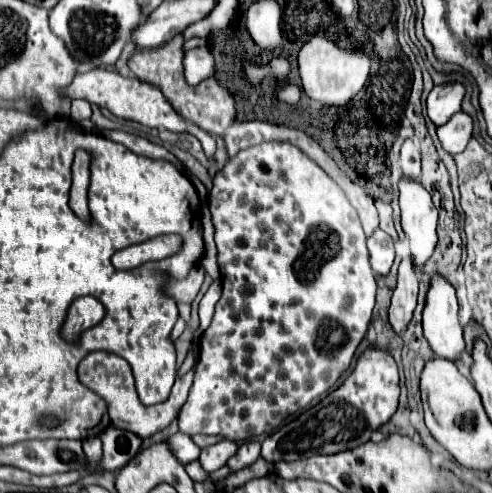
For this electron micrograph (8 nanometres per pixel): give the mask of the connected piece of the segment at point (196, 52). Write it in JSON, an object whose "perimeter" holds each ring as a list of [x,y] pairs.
{"perimeter":[[[207,46],[193,48],[193,50],[189,50],[185,54],[183,66],[185,66],[185,80],[187,80],[187,84],[195,86],[201,80],[213,76],[213,54],[211,54],[211,50]]]}

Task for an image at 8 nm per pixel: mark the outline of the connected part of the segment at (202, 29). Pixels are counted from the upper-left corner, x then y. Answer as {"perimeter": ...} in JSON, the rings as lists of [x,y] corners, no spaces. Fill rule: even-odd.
{"perimeter":[[[203,18],[201,22],[195,22],[195,24],[191,24],[187,30],[185,30],[185,38],[193,38],[193,36],[209,36],[209,32],[211,32],[211,26],[209,26],[209,20],[207,18]]]}

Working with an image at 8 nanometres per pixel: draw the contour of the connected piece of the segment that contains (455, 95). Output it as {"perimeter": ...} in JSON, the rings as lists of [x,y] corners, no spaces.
{"perimeter":[[[461,84],[435,86],[427,98],[427,116],[435,126],[445,124],[453,114],[461,110],[465,88]]]}

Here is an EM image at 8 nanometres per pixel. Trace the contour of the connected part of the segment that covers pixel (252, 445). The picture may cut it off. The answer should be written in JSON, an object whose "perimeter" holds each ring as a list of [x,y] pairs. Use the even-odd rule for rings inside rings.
{"perimeter":[[[243,442],[239,446],[237,454],[231,456],[231,460],[227,462],[229,470],[241,470],[241,468],[253,464],[259,458],[259,452],[261,452],[261,444],[259,442]]]}

